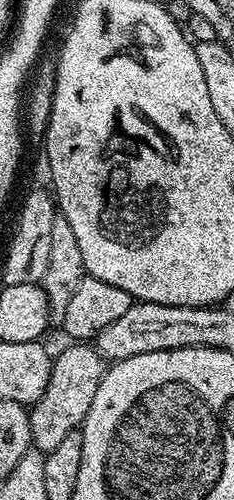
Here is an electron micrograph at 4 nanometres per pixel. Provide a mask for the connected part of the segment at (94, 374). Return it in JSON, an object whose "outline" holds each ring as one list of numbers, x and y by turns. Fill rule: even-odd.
{"outline":[[70,342,67,345,59,356,57,353,53,357,54,365,48,386,44,386,44,394,29,409,30,442,43,454,56,450,56,445,63,438,81,429,108,367,108,361,98,353,93,343]]}

